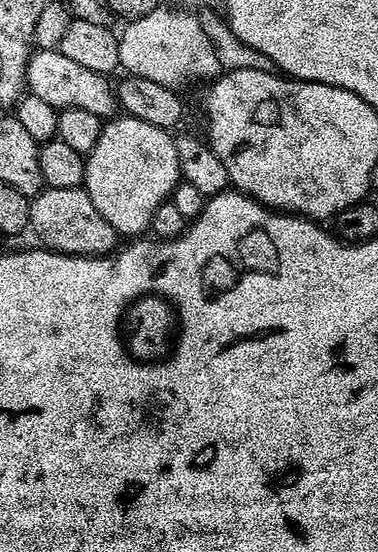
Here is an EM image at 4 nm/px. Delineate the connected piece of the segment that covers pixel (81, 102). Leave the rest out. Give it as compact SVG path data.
M36 50L28 61L27 82L29 93L38 96L40 100L57 110L70 107L83 108L86 112L93 112L103 118L113 117L118 110L117 93L113 85L110 86L109 82L111 81L105 75L96 74L90 68L81 67L74 60L67 59L60 50Z

